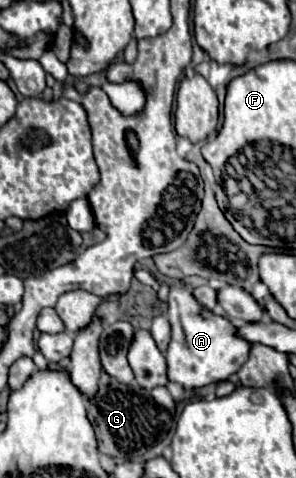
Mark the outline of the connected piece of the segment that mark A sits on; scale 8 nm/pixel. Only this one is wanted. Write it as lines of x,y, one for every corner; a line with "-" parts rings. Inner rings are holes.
171,285
169,293
169,321
171,321
171,343
165,353
169,367
169,381
183,385
185,389
205,387
229,379
249,357
249,343
235,335
235,325
225,317
211,313
195,301
189,289

